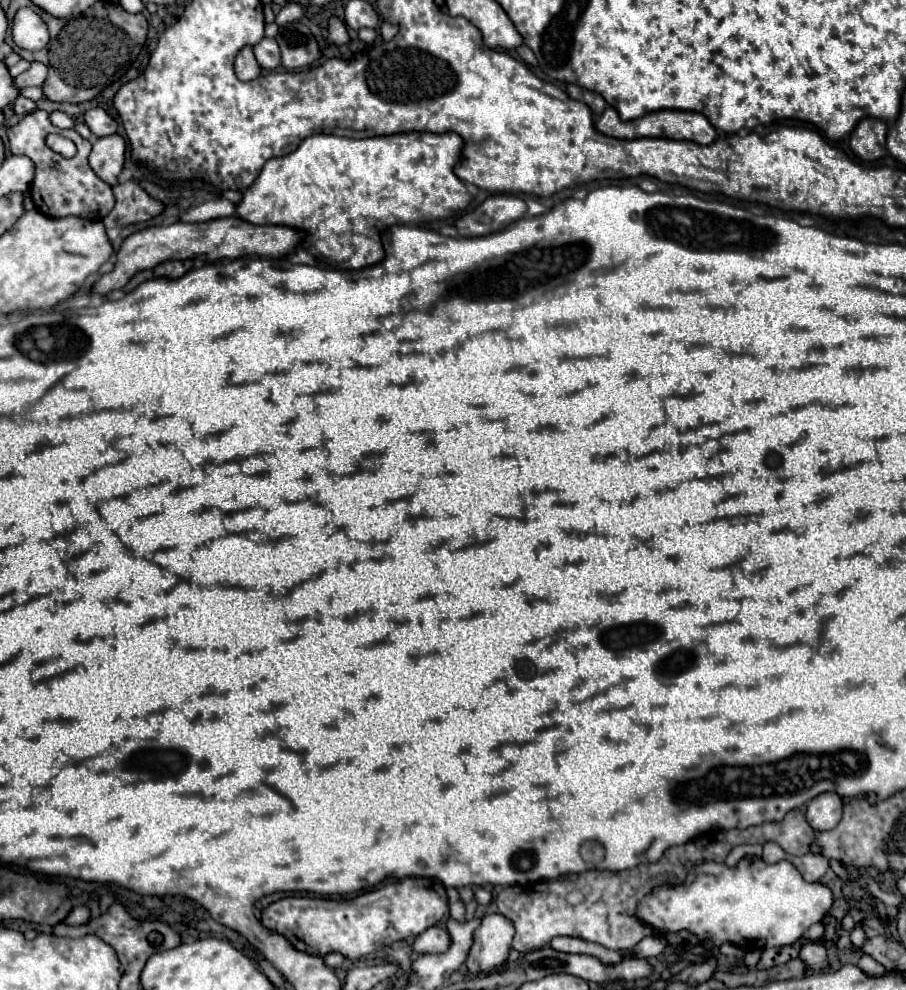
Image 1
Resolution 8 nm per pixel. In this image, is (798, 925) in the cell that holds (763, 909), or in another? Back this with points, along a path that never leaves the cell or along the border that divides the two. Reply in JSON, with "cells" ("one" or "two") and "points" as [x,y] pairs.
{"cells":"one","points":[[781,921]]}

